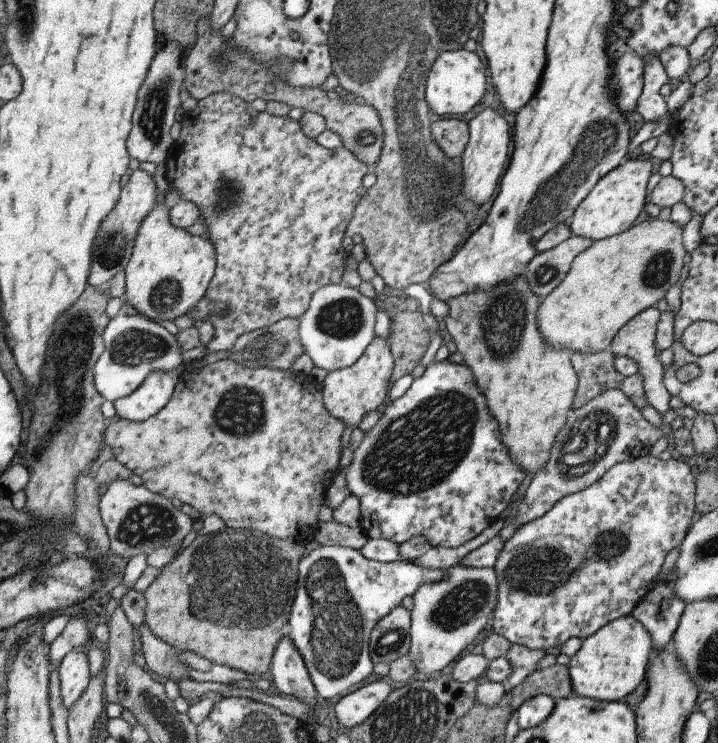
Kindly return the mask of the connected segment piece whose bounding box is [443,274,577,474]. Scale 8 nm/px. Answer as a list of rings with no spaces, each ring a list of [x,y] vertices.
[[[517,275],[510,283],[495,285],[488,291],[475,291],[444,298],[449,312],[443,322],[456,351],[463,355],[475,384],[484,396],[490,415],[497,421],[502,443],[524,474],[540,471],[548,459],[553,439],[566,421],[572,408],[577,377],[570,363],[571,352],[566,348],[550,347],[538,331],[536,312],[541,298],[529,290],[525,277]]]

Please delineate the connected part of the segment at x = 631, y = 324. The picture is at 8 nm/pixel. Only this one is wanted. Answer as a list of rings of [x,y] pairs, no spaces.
[[[647,307],[645,310],[638,312],[635,316],[632,316],[621,328],[617,329],[617,332],[611,339],[609,349],[614,356],[623,355],[633,359],[638,366],[638,372],[644,380],[644,391],[646,394],[646,401],[653,410],[656,410],[660,416],[664,415],[668,410],[669,406],[667,403],[670,399],[670,394],[663,384],[663,373],[664,370],[659,364],[659,359],[655,356],[655,325],[659,320],[659,312],[653,307]]]

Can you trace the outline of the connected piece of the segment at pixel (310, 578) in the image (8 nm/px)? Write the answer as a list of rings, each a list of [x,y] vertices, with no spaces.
[[[321,545],[307,551],[297,563],[298,579],[294,601],[288,616],[285,633],[291,644],[301,655],[316,694],[331,698],[335,694],[345,694],[357,682],[372,674],[372,661],[368,657],[369,633],[375,623],[391,609],[399,606],[403,596],[412,596],[423,583],[438,581],[444,570],[428,570],[414,563],[393,561],[382,563],[361,556],[358,550],[337,545]]]

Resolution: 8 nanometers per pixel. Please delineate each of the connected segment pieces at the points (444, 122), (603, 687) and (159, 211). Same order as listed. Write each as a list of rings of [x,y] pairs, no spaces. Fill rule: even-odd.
[[[443,118],[430,124],[429,136],[450,159],[457,160],[468,141],[468,126],[457,118]]]
[[[630,614],[605,624],[581,643],[581,648],[569,658],[568,675],[573,695],[602,701],[622,701],[644,680],[652,642],[643,625]]]
[[[154,203],[154,206],[140,222],[136,237],[132,246],[132,251],[124,266],[124,297],[125,302],[141,312],[147,319],[154,323],[161,320],[173,322],[175,318],[183,316],[194,308],[198,300],[204,296],[207,285],[211,280],[216,265],[213,245],[200,236],[190,236],[184,229],[175,228],[168,223],[168,210],[161,208]]]

